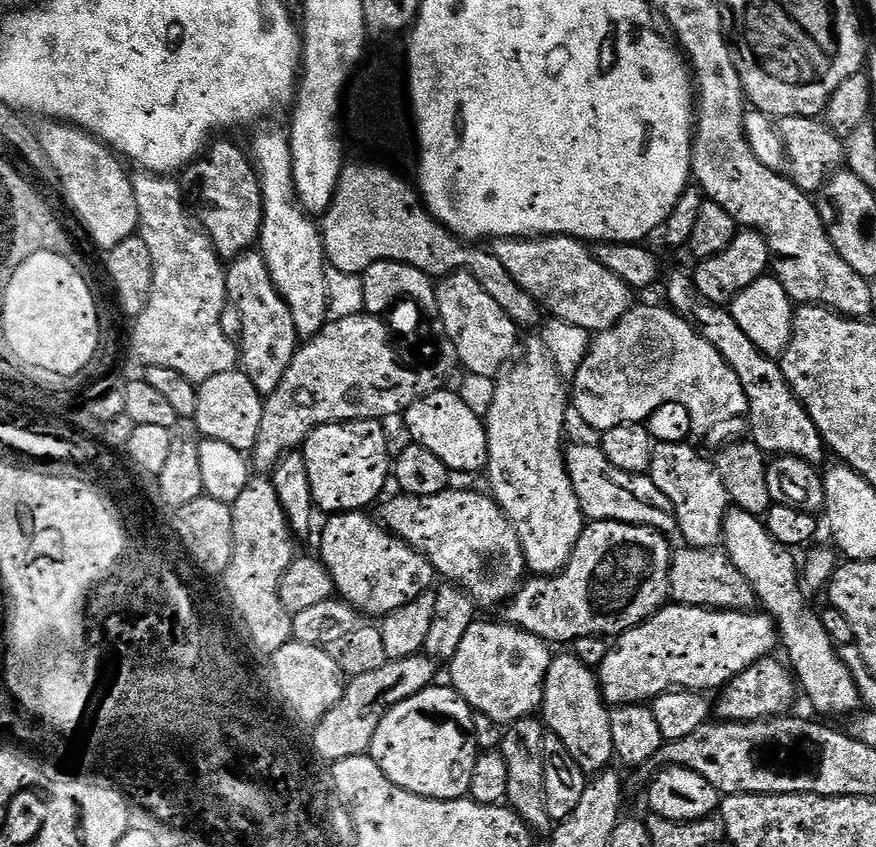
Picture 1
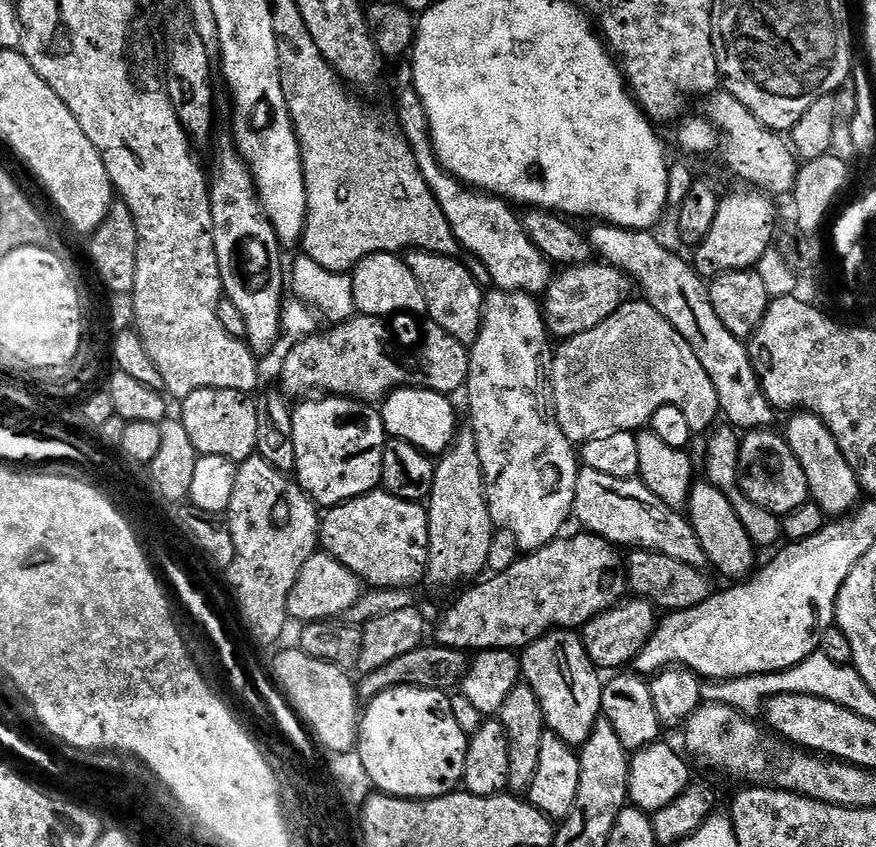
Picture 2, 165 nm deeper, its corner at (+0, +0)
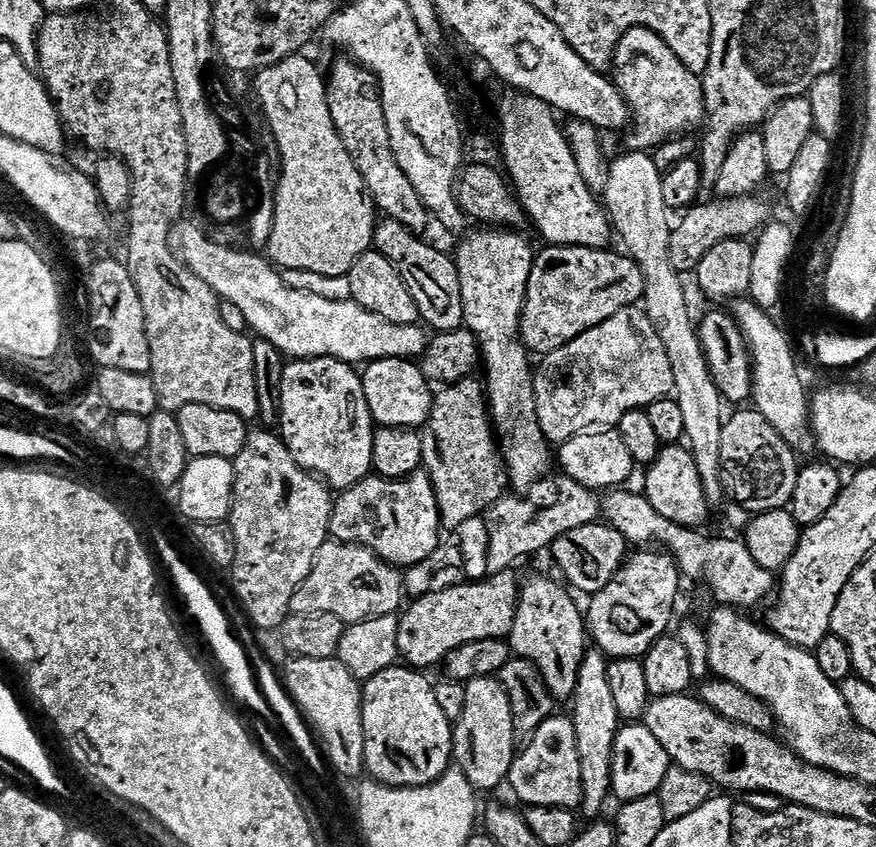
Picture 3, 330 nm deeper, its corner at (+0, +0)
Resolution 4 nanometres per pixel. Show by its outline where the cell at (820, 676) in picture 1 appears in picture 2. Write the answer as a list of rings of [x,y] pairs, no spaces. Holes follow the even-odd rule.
[[[707,482],[693,483],[692,492],[688,495],[686,505],[686,519],[691,524],[698,542],[706,554],[708,564],[711,567],[716,567],[722,575],[744,578],[757,567],[758,549],[756,545],[746,534],[746,528],[742,526],[742,522],[738,522],[738,514],[726,498],[726,494],[719,492],[713,484]]]

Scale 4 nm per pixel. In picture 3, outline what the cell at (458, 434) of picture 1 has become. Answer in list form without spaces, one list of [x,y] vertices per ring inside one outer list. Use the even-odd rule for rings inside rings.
[[[398,358],[373,360],[363,369],[362,379],[366,406],[370,406],[372,419],[380,428],[420,430],[427,425],[432,413],[434,388],[419,363]]]

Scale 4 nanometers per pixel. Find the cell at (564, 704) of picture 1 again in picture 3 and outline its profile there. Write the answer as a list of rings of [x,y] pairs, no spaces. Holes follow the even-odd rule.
[[[532,576],[525,583],[524,581],[521,583],[515,622],[508,641],[515,657],[528,660],[535,665],[555,699],[568,700],[576,692],[578,672],[581,670],[584,653],[588,650],[588,631],[583,611],[581,608],[579,610],[575,600],[568,596],[569,589],[565,585],[562,586],[546,576]]]

